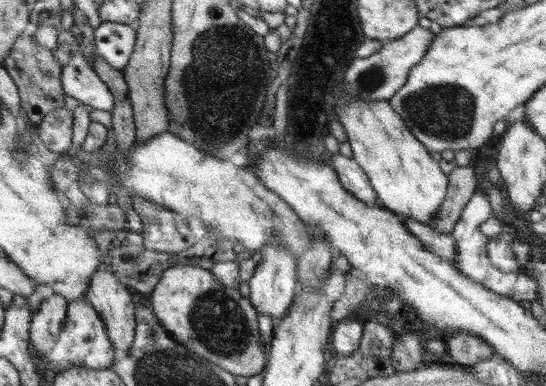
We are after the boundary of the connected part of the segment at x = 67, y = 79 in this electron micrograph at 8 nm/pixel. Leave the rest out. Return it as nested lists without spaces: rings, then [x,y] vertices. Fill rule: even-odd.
[[[73,25],[70,30],[80,46],[74,57],[62,68],[62,90],[75,98],[79,104],[110,112],[115,106],[113,94],[83,57],[81,45],[83,35],[80,30],[76,25]]]

